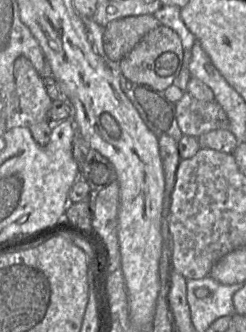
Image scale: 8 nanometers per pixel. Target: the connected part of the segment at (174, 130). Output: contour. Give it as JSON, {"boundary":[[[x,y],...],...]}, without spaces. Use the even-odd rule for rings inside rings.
{"boundary":[[[120,76],[119,81],[122,90],[151,132],[157,138],[170,136],[178,143],[183,133],[178,126],[176,103],[170,101],[164,91],[147,84],[132,82],[124,76]]]}

